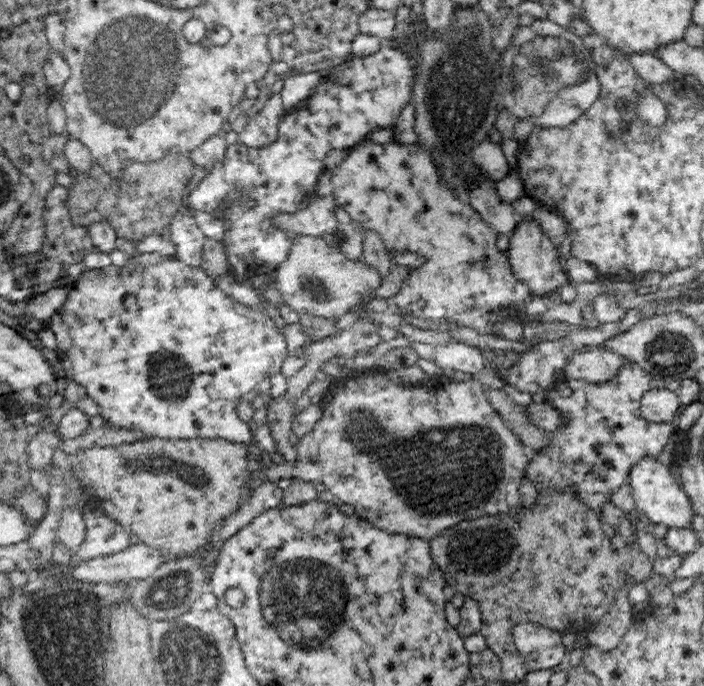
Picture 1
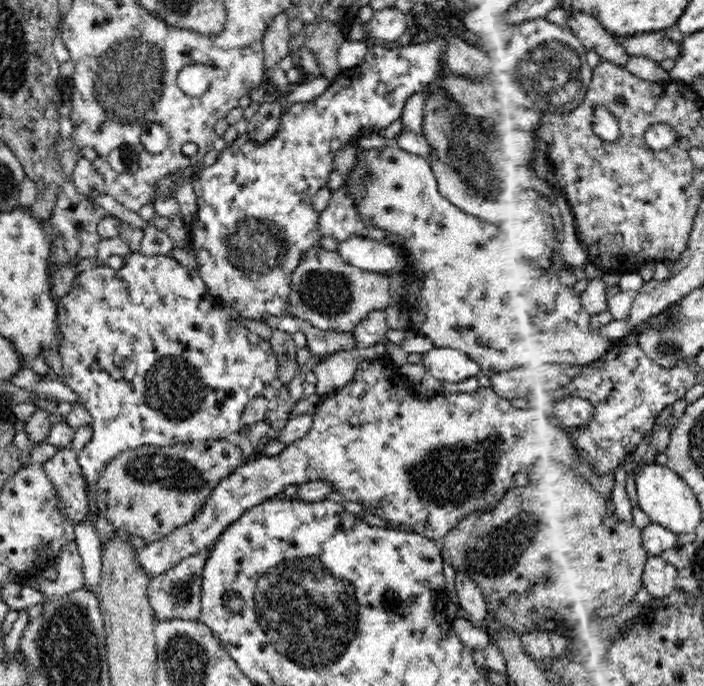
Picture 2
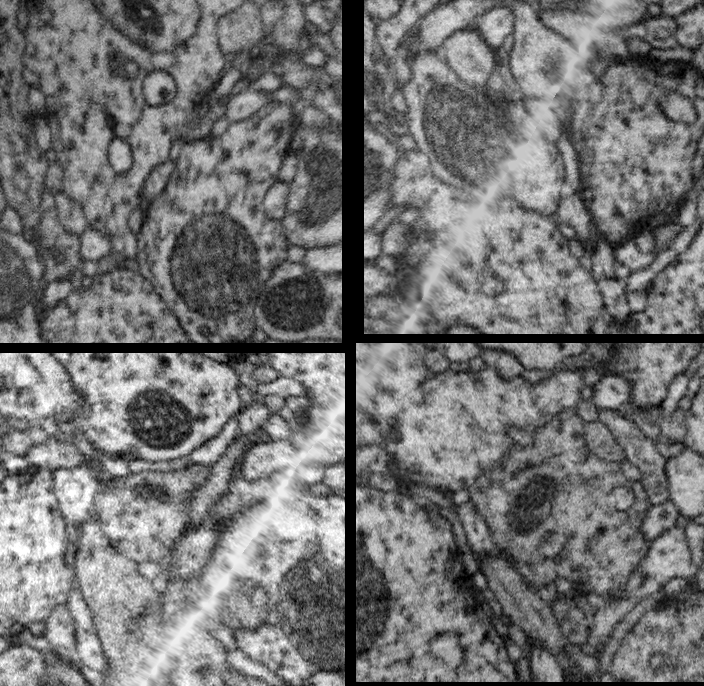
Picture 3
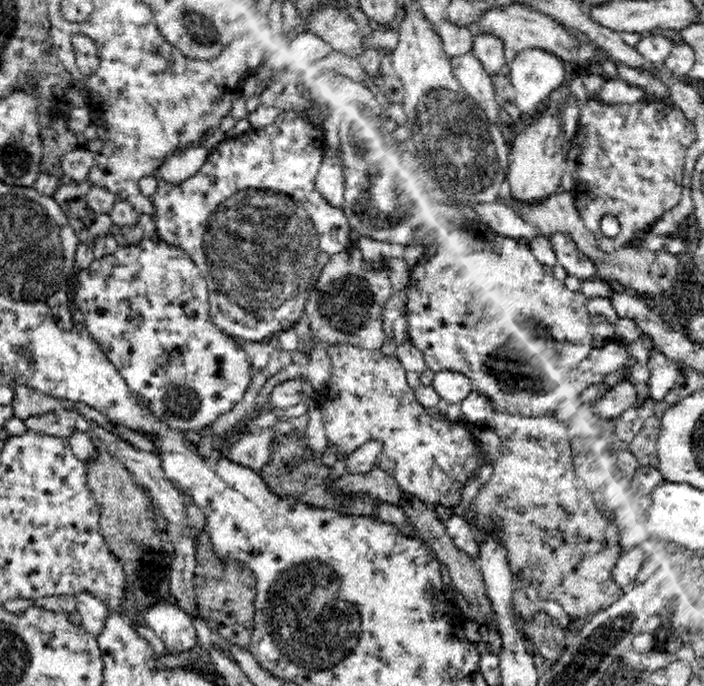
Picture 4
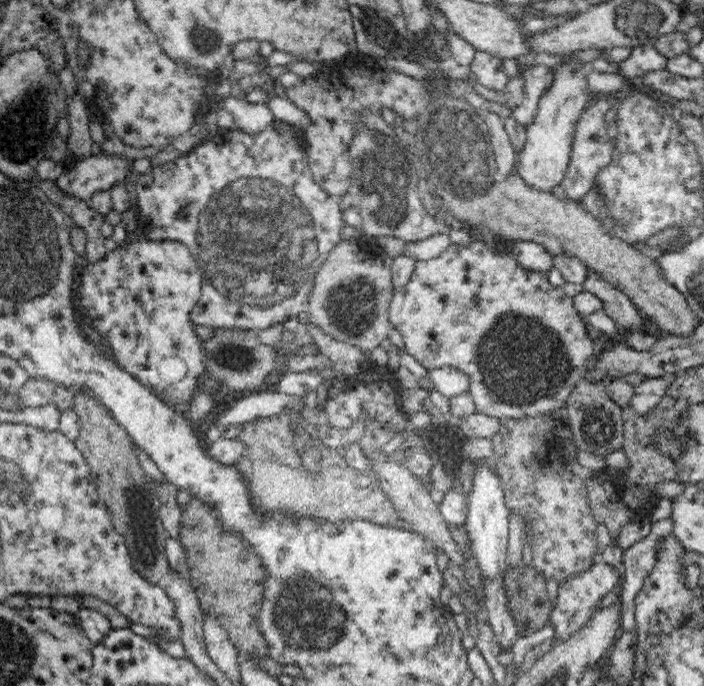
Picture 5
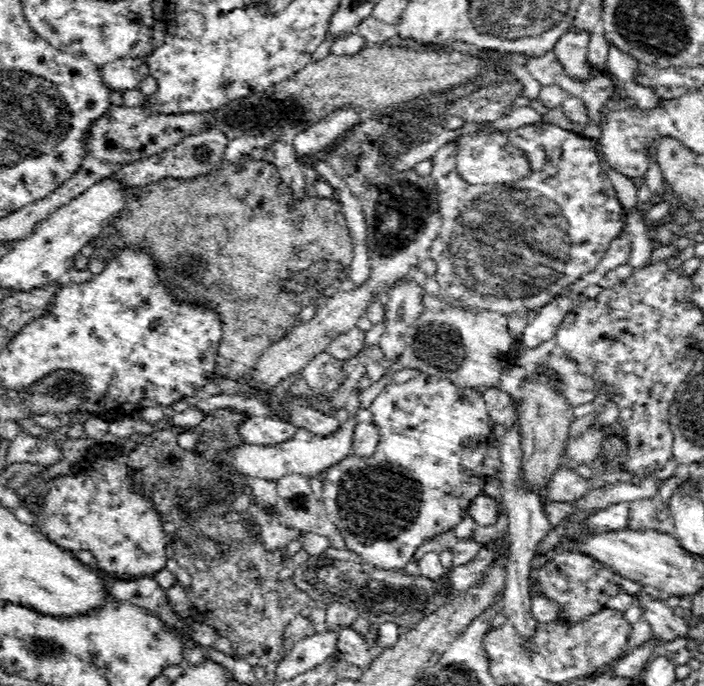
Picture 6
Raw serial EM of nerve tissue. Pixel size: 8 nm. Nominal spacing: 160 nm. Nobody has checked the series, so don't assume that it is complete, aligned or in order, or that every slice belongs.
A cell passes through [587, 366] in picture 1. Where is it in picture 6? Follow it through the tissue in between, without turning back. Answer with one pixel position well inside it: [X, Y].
[427, 467]

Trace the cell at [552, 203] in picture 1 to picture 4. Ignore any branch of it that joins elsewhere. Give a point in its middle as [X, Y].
[632, 164]

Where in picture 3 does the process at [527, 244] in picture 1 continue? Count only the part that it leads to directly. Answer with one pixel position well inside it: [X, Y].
[540, 174]

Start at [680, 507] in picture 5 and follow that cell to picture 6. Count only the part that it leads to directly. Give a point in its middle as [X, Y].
[201, 684]

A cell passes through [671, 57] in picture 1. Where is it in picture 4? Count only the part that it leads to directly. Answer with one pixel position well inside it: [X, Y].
[519, 29]

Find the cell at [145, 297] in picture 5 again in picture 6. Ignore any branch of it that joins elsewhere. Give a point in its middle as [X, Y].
[488, 160]

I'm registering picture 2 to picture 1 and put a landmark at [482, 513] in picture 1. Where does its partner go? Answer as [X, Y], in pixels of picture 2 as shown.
[483, 519]

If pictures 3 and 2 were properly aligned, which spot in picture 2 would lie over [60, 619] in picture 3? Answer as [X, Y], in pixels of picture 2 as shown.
[75, 583]

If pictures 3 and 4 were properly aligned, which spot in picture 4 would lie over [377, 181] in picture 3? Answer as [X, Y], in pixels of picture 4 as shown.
[391, 194]

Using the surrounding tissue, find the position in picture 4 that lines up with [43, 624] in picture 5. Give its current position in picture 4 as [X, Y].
[48, 630]

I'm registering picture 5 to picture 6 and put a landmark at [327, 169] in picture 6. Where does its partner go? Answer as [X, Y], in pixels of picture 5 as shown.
[190, 428]

